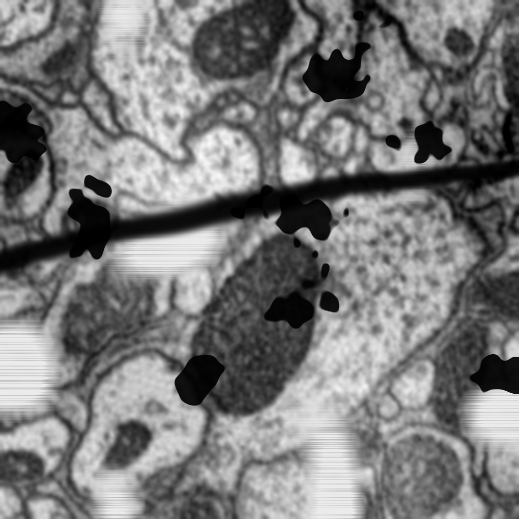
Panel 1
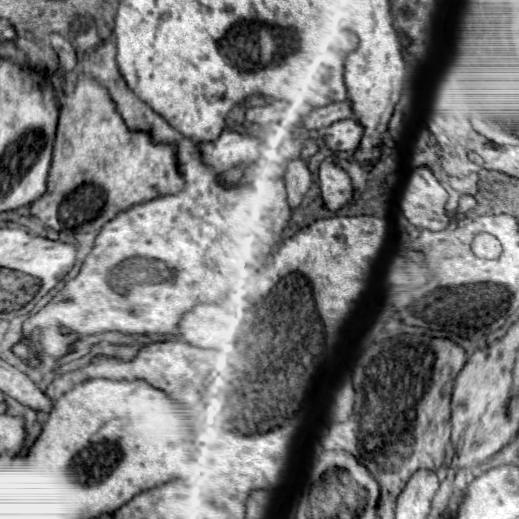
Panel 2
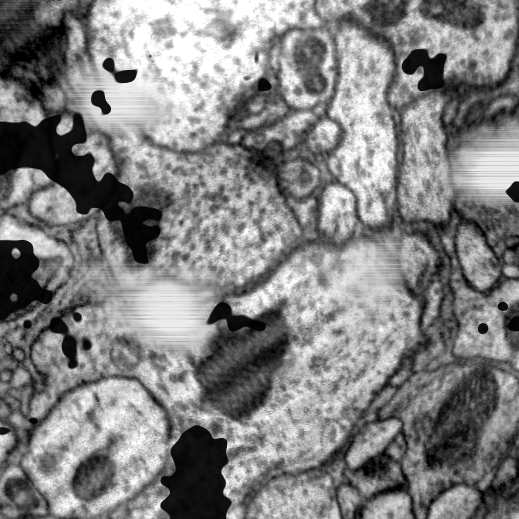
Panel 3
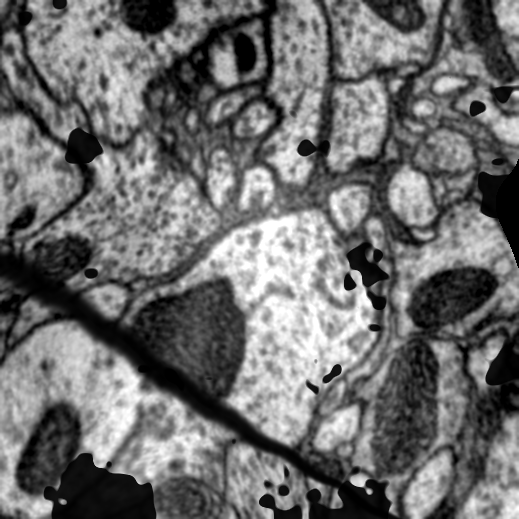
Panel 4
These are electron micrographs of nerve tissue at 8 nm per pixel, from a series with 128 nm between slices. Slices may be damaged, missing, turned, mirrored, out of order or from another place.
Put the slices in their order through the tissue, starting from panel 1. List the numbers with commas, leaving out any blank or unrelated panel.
1, 2, 4, 3

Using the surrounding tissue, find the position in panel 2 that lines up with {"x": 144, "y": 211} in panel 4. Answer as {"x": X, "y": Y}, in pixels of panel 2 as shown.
{"x": 216, "y": 219}

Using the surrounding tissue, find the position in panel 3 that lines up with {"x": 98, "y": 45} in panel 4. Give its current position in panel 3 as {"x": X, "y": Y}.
{"x": 178, "y": 64}

